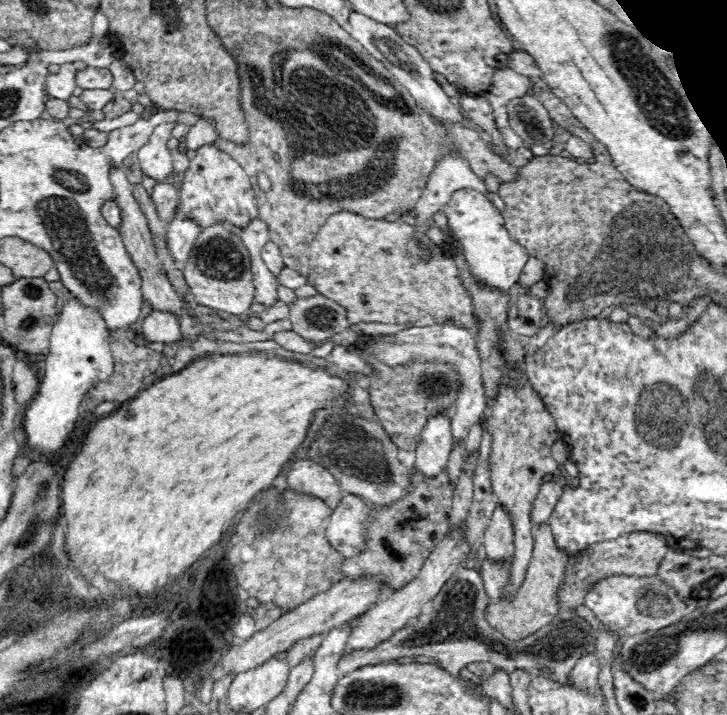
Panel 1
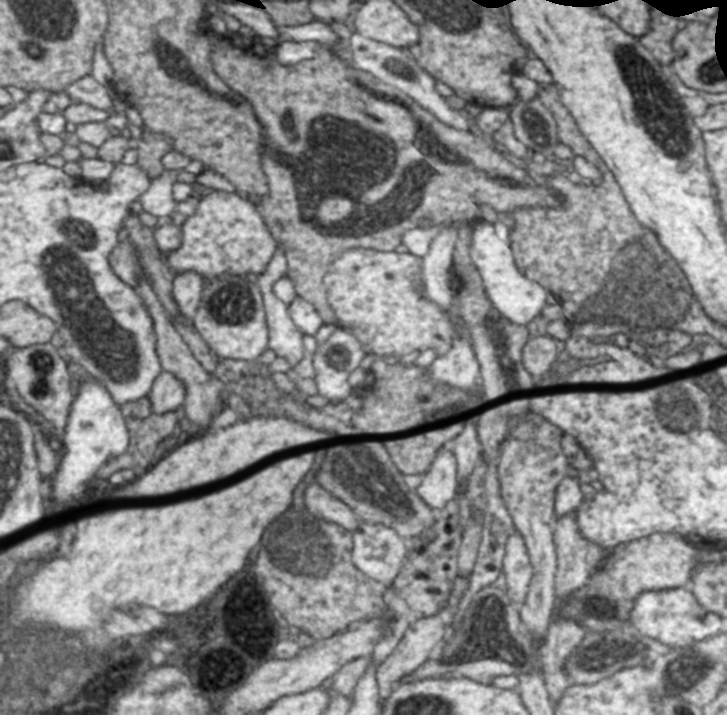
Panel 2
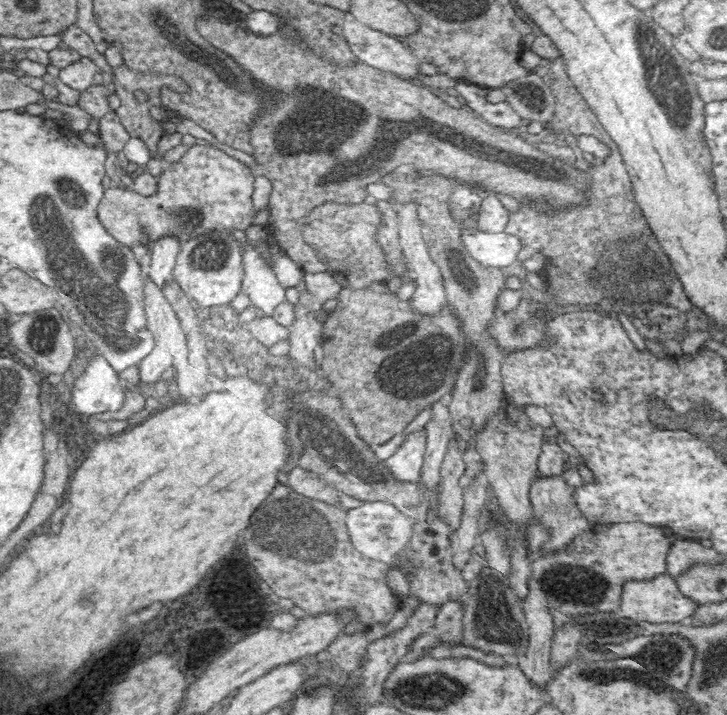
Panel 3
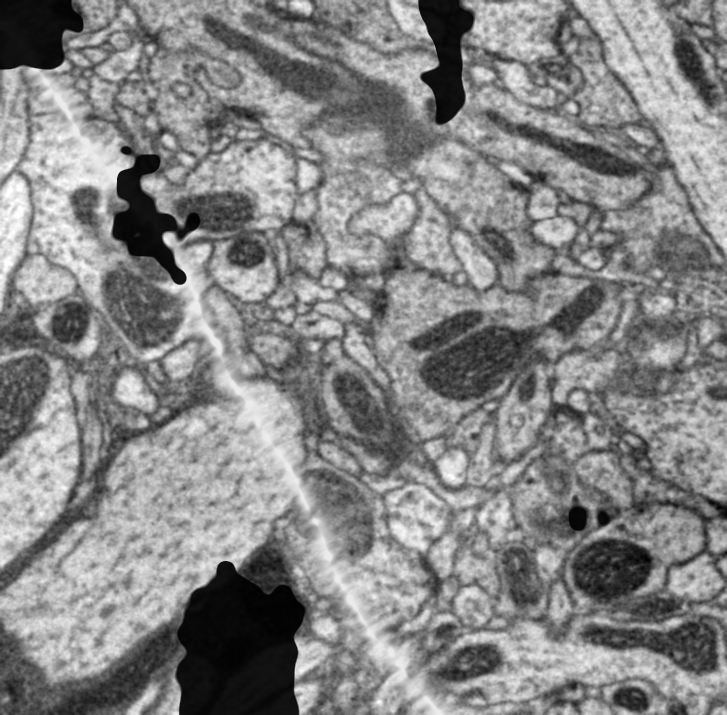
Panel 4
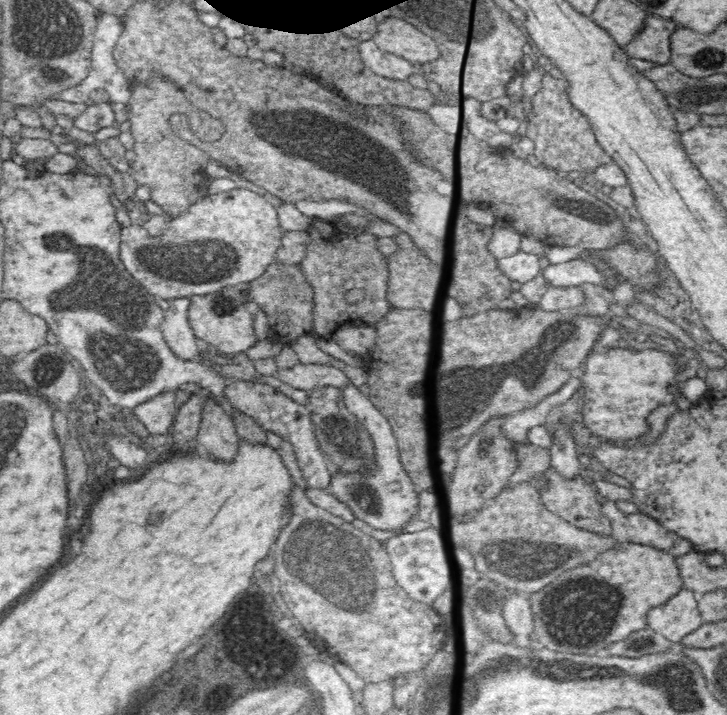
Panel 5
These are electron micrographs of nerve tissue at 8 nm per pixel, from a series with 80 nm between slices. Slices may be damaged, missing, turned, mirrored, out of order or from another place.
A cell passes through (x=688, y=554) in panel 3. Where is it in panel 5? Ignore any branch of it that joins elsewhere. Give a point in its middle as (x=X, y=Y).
(x=695, y=573)

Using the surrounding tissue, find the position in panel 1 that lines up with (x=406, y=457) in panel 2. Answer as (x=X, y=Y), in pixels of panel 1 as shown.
(x=398, y=433)

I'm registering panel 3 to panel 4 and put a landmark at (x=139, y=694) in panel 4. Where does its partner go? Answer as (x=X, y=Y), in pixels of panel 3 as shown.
(x=97, y=712)

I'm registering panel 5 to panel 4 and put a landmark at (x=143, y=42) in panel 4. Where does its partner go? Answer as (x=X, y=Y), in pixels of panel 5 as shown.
(x=119, y=96)

